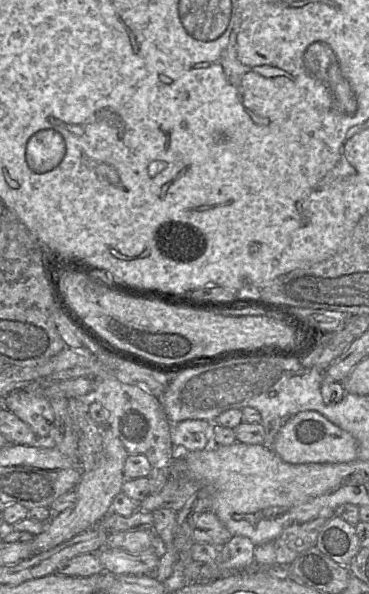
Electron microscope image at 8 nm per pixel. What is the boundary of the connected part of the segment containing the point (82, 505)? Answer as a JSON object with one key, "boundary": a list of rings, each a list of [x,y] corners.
{"boundary":[[[102,426],[103,451],[96,466],[89,472],[83,473],[74,488],[76,503],[74,507],[53,514],[46,523],[46,528],[35,536],[33,540],[33,554],[48,551],[59,544],[72,539],[76,535],[96,526],[96,524],[111,511],[114,497],[122,491],[124,464],[128,453],[110,428]]]}

